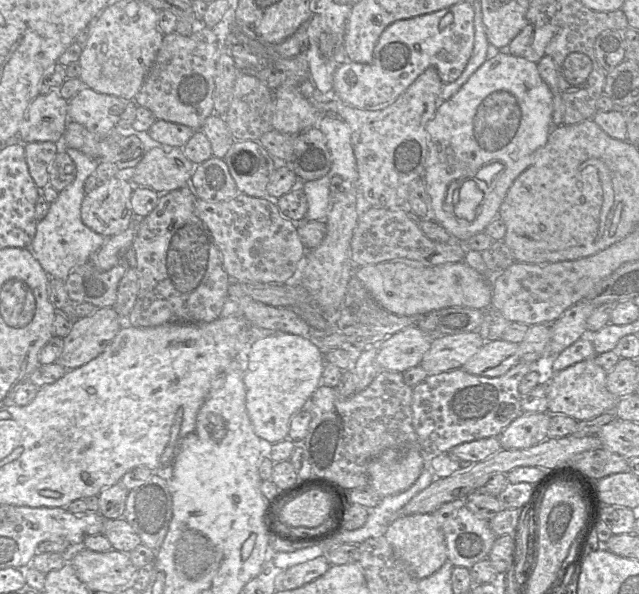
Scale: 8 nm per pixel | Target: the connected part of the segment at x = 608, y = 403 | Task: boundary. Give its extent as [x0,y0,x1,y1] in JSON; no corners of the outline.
[547,357,619,422]

